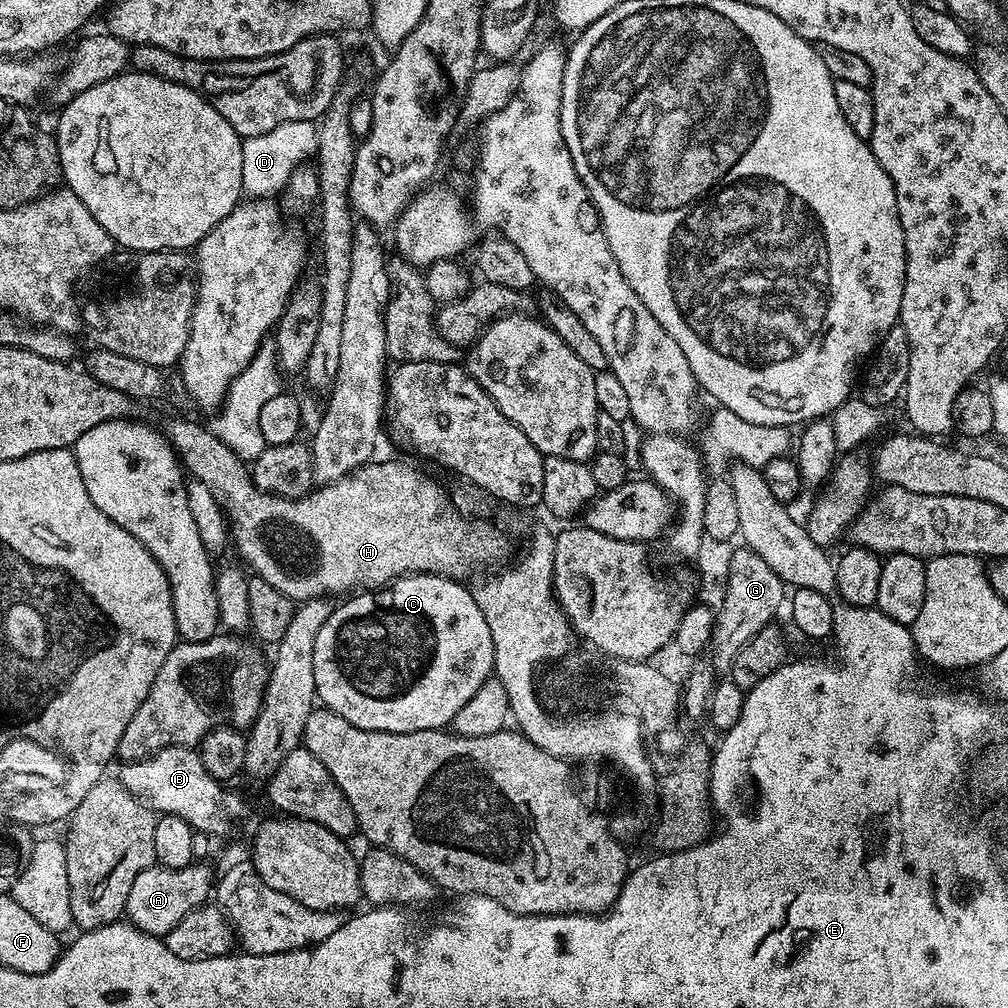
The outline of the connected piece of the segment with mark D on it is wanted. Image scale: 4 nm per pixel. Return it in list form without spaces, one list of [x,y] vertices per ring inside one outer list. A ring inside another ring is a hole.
[[[310,120],[282,122],[261,136],[247,137],[242,143],[243,195],[248,198],[272,198],[288,187],[292,173],[317,155],[319,134]]]

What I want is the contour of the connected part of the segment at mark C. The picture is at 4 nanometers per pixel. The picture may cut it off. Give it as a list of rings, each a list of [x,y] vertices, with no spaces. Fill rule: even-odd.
[[[401,576],[399,580],[393,580],[390,586],[361,591],[348,598],[353,600],[346,601],[341,608],[340,605],[333,607],[326,626],[318,630],[318,642],[314,642],[314,682],[319,703],[346,718],[346,722],[371,732],[417,732],[427,728],[440,730],[451,725],[458,710],[462,710],[462,706],[466,706],[466,702],[470,702],[474,694],[478,694],[481,686],[493,675],[496,666],[494,638],[490,638],[490,626],[486,626],[486,618],[482,610],[478,610],[478,602],[474,602],[471,591],[460,584],[463,583],[459,579],[446,576]]]

